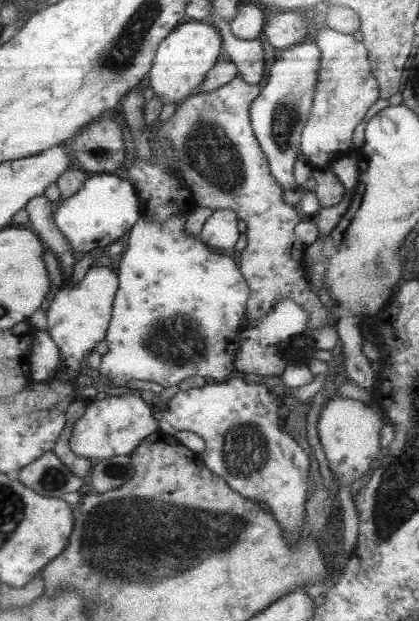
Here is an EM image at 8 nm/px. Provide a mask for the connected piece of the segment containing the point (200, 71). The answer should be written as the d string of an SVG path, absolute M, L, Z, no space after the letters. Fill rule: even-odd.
M186 20L179 24L169 35L166 35L157 48L155 59L149 71L149 86L155 97L161 99L163 106L182 102L190 94L195 94L201 83L206 79L207 73L221 59L222 37L218 29L210 21Z

